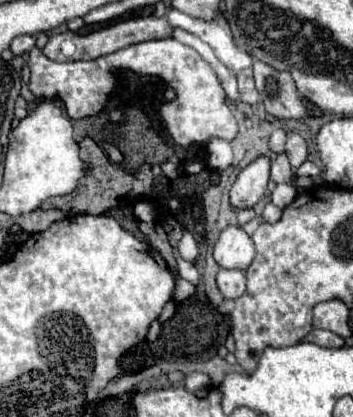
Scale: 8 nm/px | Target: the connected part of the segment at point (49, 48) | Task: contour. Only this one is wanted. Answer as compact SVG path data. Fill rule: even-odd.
M134 17L134 19L126 19L126 21L118 21L110 27L104 27L100 31L92 31L92 33L86 33L86 35L80 35L80 33L58 33L58 35L52 35L46 43L46 47L42 49L44 55L52 61L80 61L80 59L98 59L102 55L108 55L108 53L114 53L126 45L132 45L132 43L140 43L140 41L148 41L148 39L164 39L164 37L170 37L172 33L172 27L170 23L164 19L164 17Z

